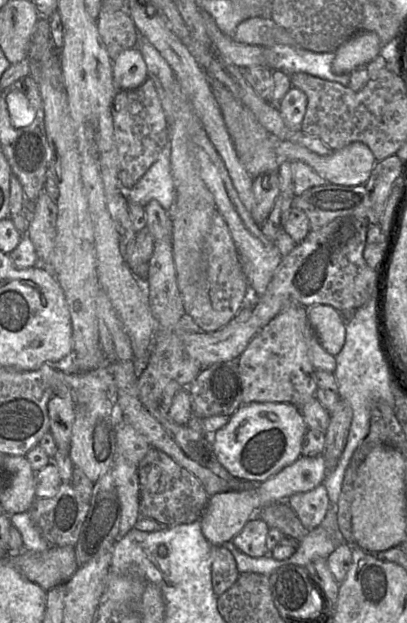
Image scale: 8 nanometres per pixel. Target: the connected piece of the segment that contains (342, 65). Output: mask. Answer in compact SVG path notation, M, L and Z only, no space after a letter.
M359 32L334 52L332 70L336 74L350 74L375 59L381 47L382 43L375 32Z

